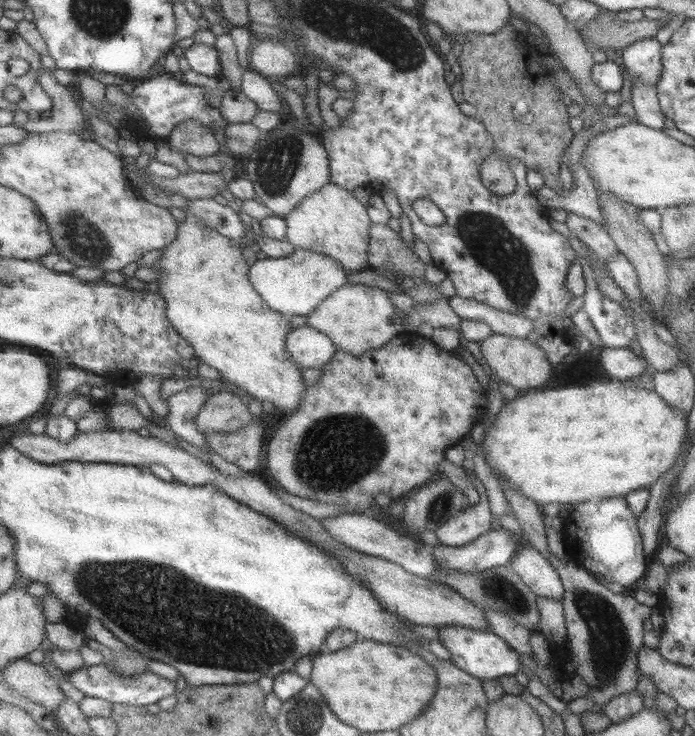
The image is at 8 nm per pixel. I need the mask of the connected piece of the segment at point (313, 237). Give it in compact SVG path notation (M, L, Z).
M334 184L310 196L288 217L289 235L297 249L317 251L338 260L350 275L356 271L371 269L370 265L370 230L374 222L370 218L369 208L358 199L354 191Z

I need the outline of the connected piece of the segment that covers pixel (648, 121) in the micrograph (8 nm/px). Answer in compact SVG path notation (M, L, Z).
M632 81L631 100L635 114L639 116L638 122L650 128L662 129L664 126L663 112L657 95L657 88L650 83Z

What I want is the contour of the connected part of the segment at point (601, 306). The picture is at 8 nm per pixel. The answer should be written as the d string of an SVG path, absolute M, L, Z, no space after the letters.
M583 258L581 262L584 272L586 292L584 295L583 309L590 322L602 339L602 346L608 348L629 348L637 340L636 328L632 318L624 311L622 305L604 296L597 286L596 274Z

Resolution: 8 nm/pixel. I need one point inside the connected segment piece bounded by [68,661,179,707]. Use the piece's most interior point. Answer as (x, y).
(99, 681)

